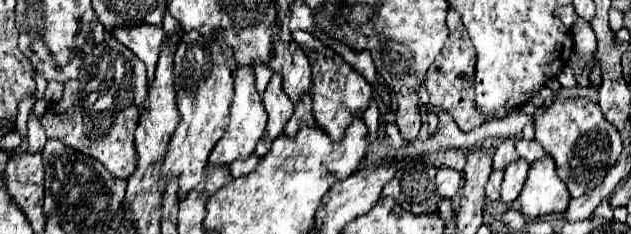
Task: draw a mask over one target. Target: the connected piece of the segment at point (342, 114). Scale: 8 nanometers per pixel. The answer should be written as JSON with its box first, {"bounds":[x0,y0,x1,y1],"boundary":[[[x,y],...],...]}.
{"bounds":[292,30,374,142],"boundary":[[[296,30],[296,32],[292,32],[292,38],[298,42],[298,46],[302,48],[302,52],[306,54],[306,58],[312,66],[310,96],[312,96],[312,102],[314,102],[314,108],[312,108],[314,118],[326,130],[326,134],[330,134],[330,138],[334,142],[338,142],[338,140],[342,140],[342,134],[344,134],[346,126],[350,126],[352,116],[356,112],[362,114],[366,110],[374,90],[360,72],[356,72],[340,54],[336,54],[332,48],[324,46],[312,34],[308,34],[304,30]]]}

